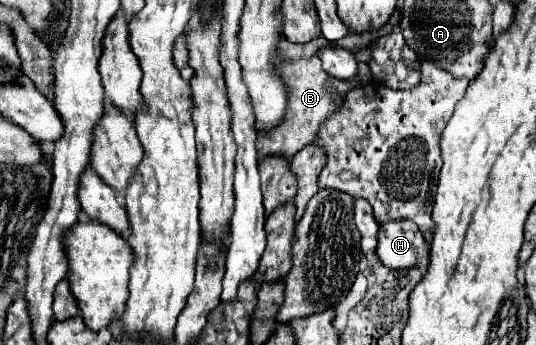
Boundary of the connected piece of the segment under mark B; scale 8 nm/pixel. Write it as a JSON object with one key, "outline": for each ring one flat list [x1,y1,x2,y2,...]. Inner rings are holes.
{"outline":[[314,56,310,60,288,60,282,66,278,66,278,76,288,88,288,106,286,106,286,116,282,118,282,124,278,128,272,128,270,132,258,132,256,148,258,156,282,156,282,158,292,158,296,152,300,152,304,146,308,146,314,136,318,134,320,124,338,112,342,106,342,100,350,88,364,86,372,81,372,75,368,63,359,63,360,75,356,81,336,80,322,72,322,62]]}

